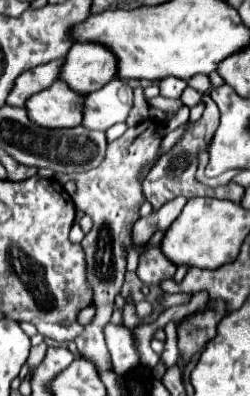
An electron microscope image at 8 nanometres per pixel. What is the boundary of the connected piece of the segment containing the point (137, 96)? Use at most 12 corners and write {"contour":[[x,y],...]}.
{"contour":[[142,88],[134,90],[134,106],[126,124],[136,126],[148,118],[148,106]]}

